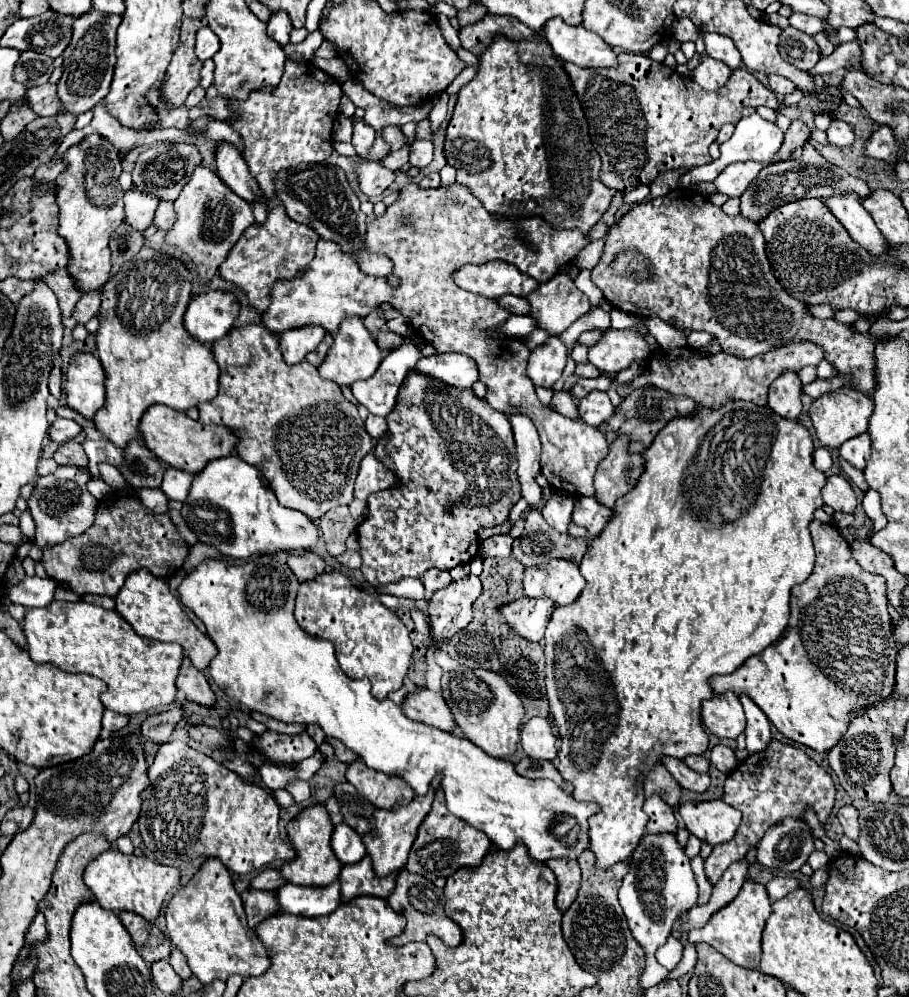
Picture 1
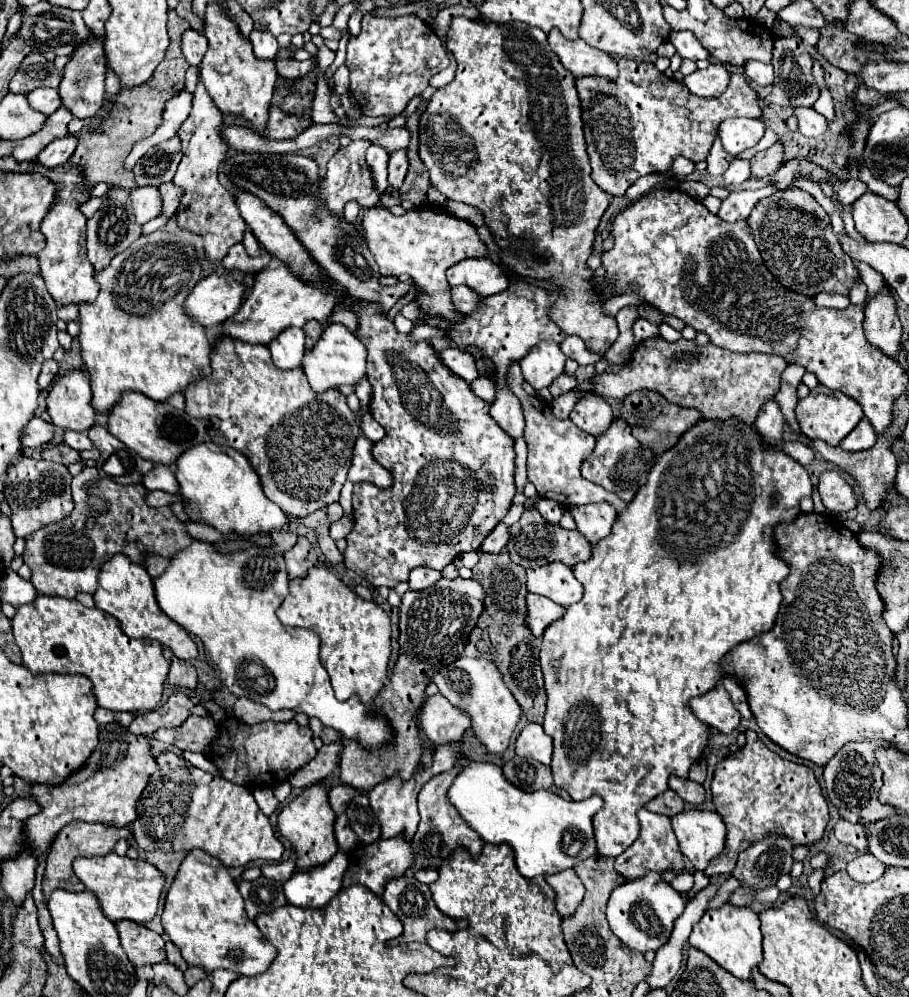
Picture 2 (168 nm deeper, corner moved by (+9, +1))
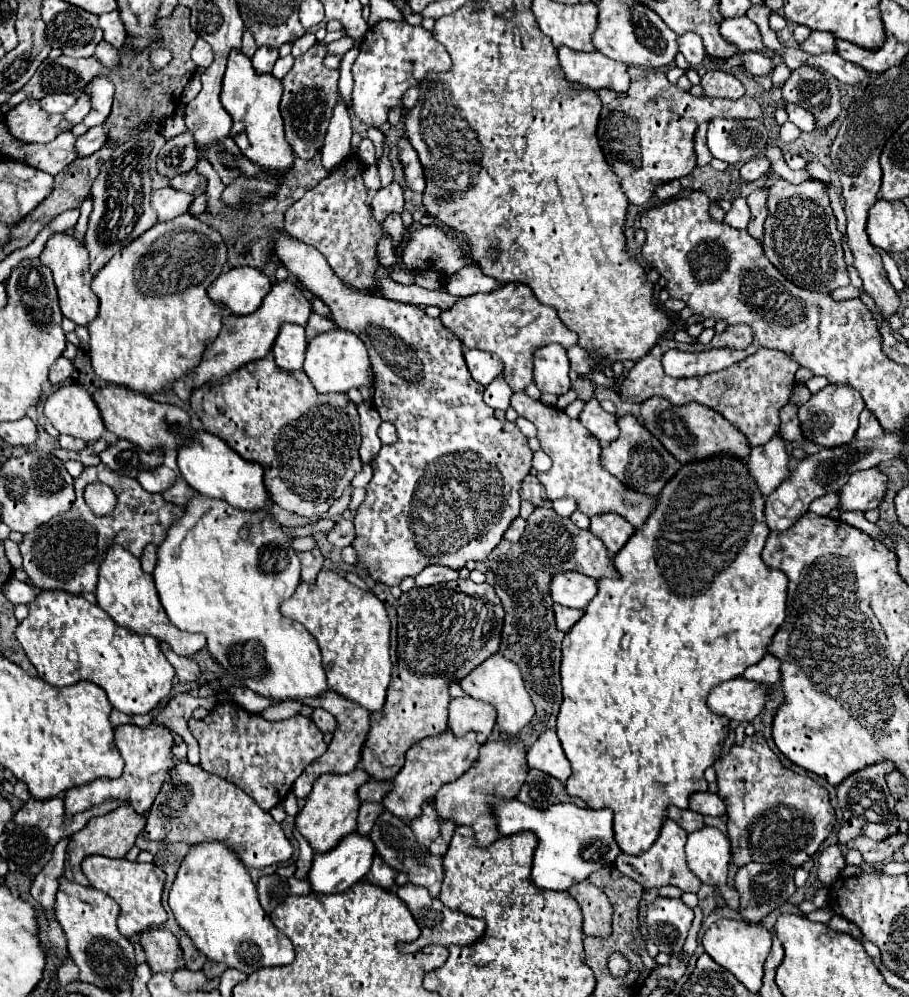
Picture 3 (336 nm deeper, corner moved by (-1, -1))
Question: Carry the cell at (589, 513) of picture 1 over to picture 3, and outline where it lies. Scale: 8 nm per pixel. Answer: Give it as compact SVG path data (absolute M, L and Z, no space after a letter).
M615 513L591 517L589 529L593 535L597 535L605 543L611 555L619 553L623 545L629 541L629 537L635 533L635 527L629 521L625 521L621 515L615 515Z

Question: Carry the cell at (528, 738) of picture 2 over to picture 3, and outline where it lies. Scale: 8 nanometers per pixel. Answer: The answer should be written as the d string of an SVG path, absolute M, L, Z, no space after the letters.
M547 729L533 743L533 747L527 751L527 761L529 761L529 767L549 773L551 777L557 777L561 783L565 783L571 775L571 765L563 753L557 733L553 729Z

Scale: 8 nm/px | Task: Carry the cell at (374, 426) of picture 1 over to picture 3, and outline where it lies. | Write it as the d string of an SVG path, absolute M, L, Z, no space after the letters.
M381 423L381 427L379 427L379 439L385 443L385 445L391 445L391 443L395 443L397 441L397 431L395 431L395 427L391 425L391 423Z

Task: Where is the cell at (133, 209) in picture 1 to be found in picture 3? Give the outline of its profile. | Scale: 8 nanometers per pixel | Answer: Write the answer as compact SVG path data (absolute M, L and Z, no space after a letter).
M163 187L153 191L151 195L151 207L157 211L159 221L171 221L171 217L179 217L189 211L193 203L191 193L183 193L171 187Z

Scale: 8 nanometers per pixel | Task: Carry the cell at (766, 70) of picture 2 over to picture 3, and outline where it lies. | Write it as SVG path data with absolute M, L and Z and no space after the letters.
M735 51L733 57L739 57L739 55L741 55L741 65L753 75L767 75L773 71L771 59L767 59L761 53L739 53L739 51Z

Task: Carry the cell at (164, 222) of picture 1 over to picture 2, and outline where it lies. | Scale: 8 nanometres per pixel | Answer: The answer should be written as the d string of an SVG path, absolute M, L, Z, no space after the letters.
M165 183L165 185L159 187L159 193L161 193L161 201L163 201L161 215L173 217L177 207L179 207L179 199L181 199L183 191L177 185L173 185L173 183Z

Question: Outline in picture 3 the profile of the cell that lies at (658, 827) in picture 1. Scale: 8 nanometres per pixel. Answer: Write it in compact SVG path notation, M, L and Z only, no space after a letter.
M667 819L663 829L661 829L661 835L659 839L653 843L653 847L641 855L625 855L625 853L619 853L617 855L617 861L615 861L615 867L631 877L633 881L637 881L639 885L643 885L645 889L651 889L651 887L663 887L663 885L675 885L679 887L681 891L691 891L691 893L697 893L699 887L701 887L701 881L689 871L687 867L687 861L685 861L685 841L687 841L687 831L681 829L675 821Z

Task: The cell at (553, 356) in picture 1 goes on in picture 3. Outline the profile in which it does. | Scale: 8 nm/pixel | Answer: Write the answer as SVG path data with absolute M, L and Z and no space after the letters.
M545 345L535 351L533 381L543 393L563 395L569 391L569 359L561 345Z

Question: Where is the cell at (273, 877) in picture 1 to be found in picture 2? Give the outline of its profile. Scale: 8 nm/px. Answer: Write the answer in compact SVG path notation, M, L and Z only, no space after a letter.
M293 859L285 861L285 863L271 863L271 865L263 865L261 871L263 871L263 877L267 877L267 879L287 881L295 871L295 863L293 863Z

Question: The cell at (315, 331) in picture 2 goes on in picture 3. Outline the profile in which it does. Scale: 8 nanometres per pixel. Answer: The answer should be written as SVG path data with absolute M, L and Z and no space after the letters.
M311 313L307 325L305 325L305 331L307 331L307 339L313 339L315 335L319 333L327 333L327 331L333 331L335 329L335 323L329 319L329 317L323 317L323 315L317 315L317 313Z

